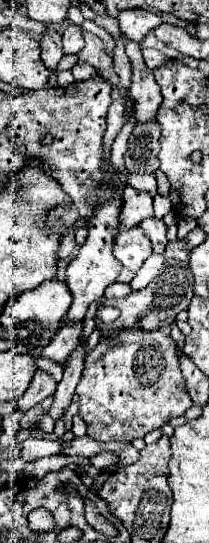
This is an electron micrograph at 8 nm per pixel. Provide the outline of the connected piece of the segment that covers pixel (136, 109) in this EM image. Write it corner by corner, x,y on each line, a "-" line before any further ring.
120,34
120,38
126,44
126,56
132,62
132,84
128,90
128,98
130,98
132,106
126,108
124,116
128,122
134,122
134,126
154,122
156,112
162,104
162,94
158,90
154,74
144,64
140,44
126,38
126,34

